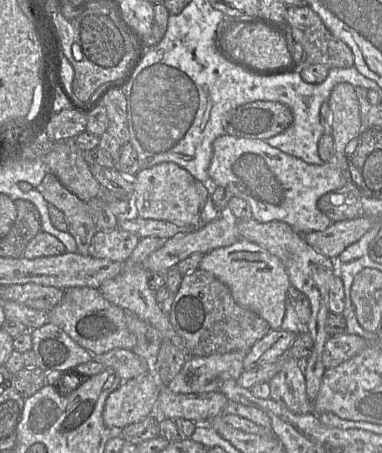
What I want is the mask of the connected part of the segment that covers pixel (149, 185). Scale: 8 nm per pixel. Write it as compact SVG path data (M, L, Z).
M163 162L140 170L134 178L132 203L138 216L144 219L161 220L178 226L200 223L201 200L196 188L196 179L185 169L172 162Z

